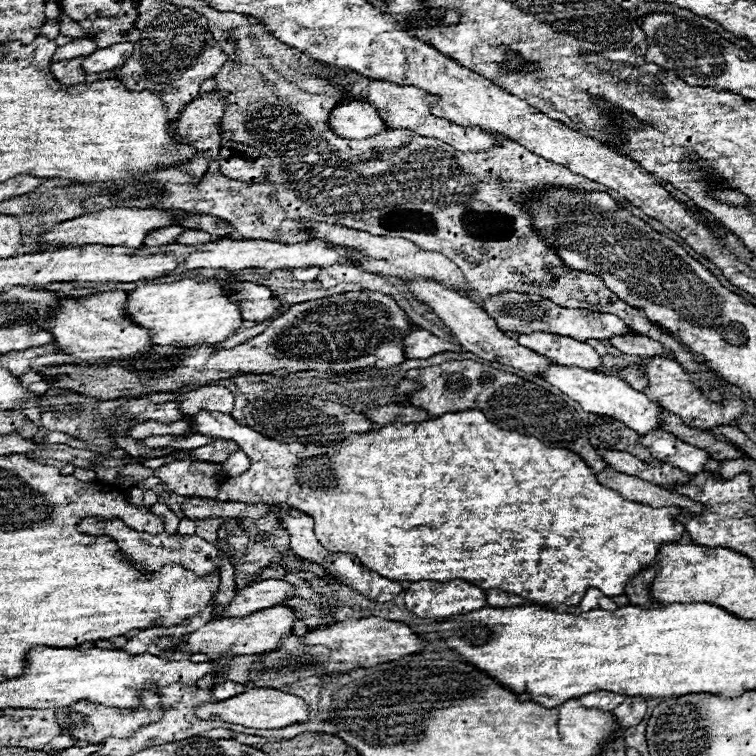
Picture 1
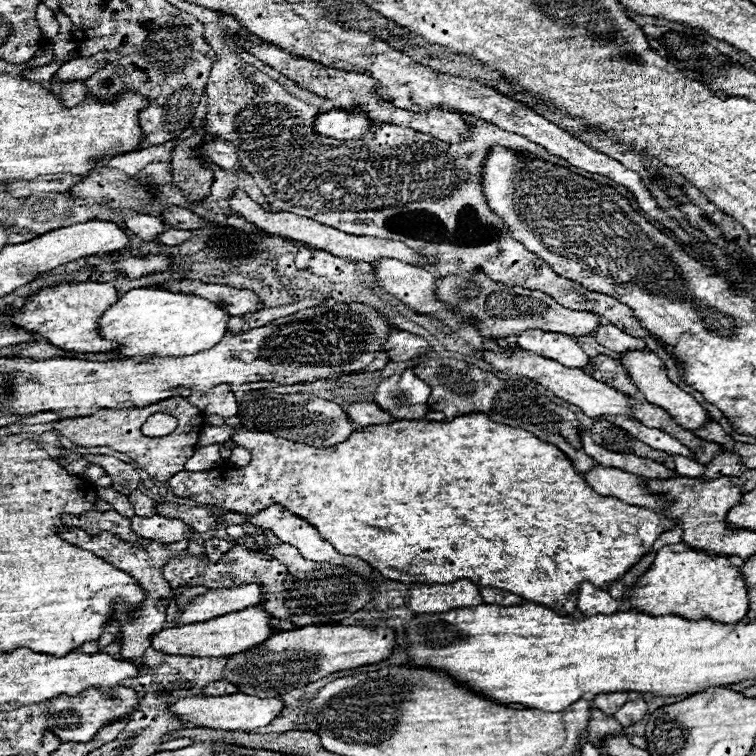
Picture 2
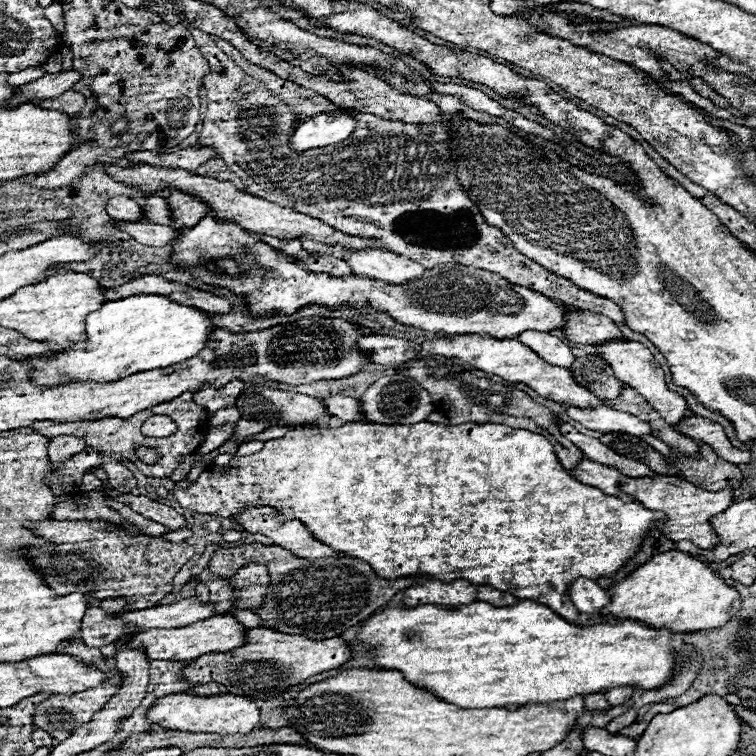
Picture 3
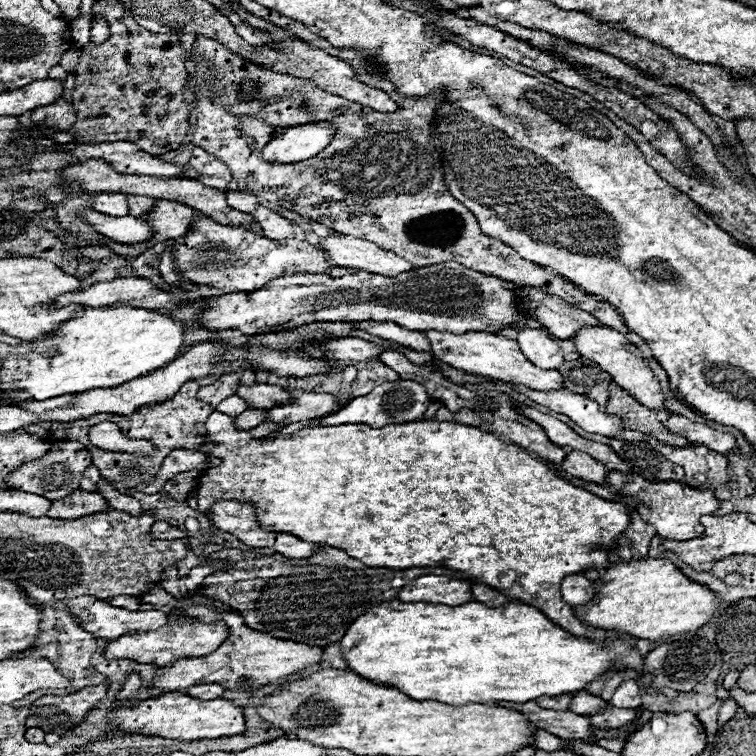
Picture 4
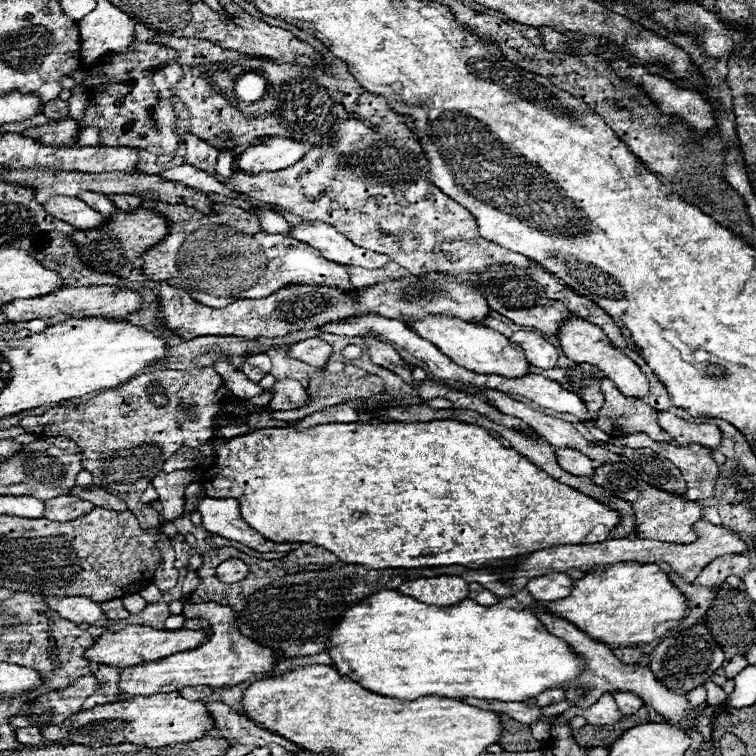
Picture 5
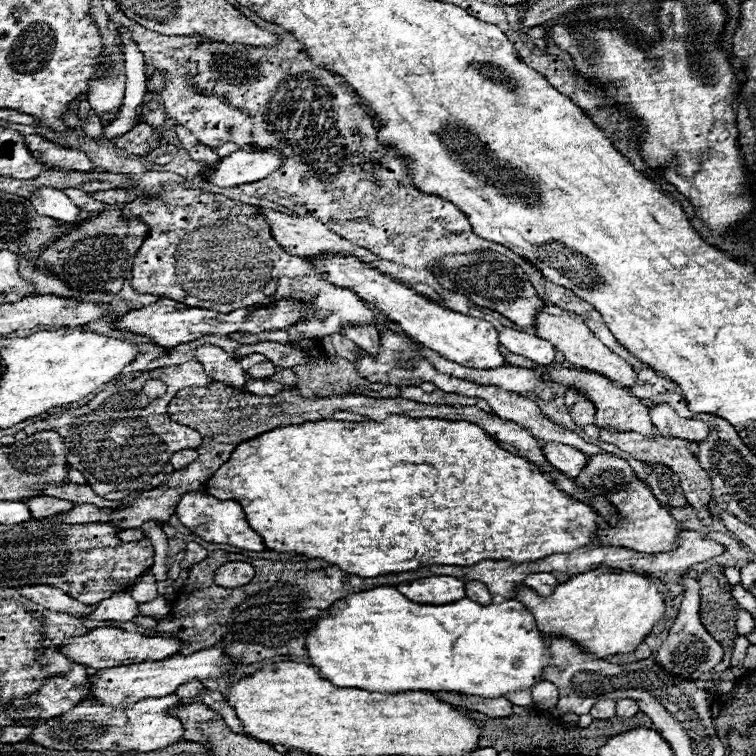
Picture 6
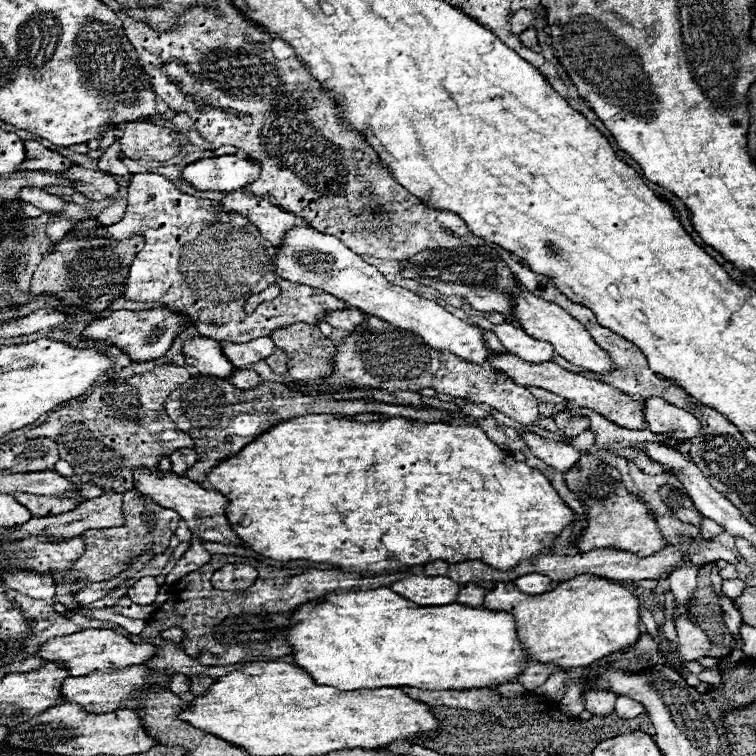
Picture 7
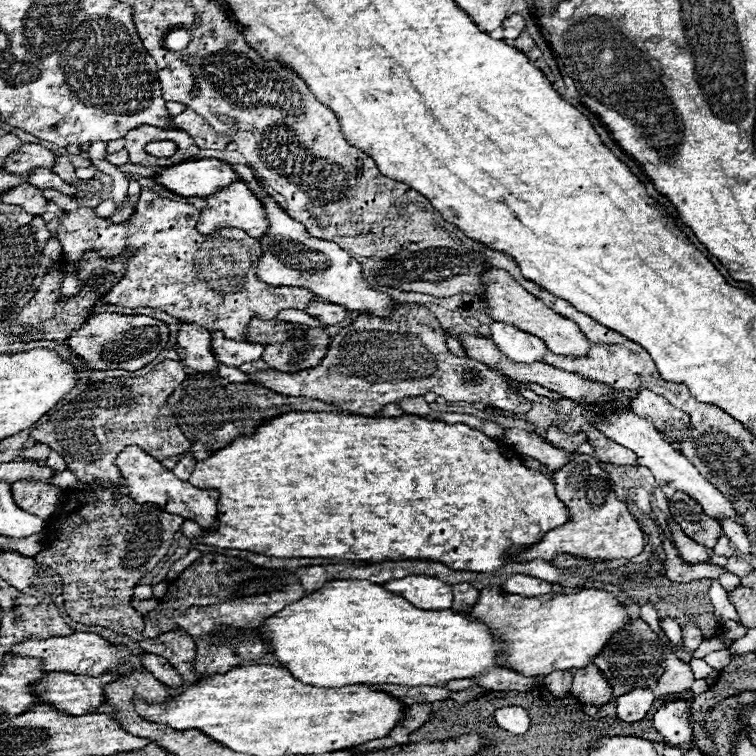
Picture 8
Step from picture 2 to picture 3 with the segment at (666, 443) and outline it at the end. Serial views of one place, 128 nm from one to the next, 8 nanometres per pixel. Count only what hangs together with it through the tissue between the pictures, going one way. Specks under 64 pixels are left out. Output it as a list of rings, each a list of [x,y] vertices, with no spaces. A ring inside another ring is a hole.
[[[564,406],[570,414],[570,418],[582,422],[590,430],[598,432],[628,432],[632,436],[654,436],[648,422],[638,420],[636,416],[628,412],[612,410],[610,406],[600,408],[576,408],[576,406]]]

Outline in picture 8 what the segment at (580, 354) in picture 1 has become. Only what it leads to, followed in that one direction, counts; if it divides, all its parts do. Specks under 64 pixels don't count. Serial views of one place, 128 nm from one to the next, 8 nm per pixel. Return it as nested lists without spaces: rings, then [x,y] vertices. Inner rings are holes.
[[[494,322],[490,326],[492,334],[490,338],[494,340],[494,344],[508,356],[512,358],[514,362],[520,362],[520,364],[534,364],[534,362],[540,362],[544,360],[548,348],[546,344],[532,336],[532,334],[526,334],[522,330],[518,330],[516,326],[512,324],[504,324],[504,322]]]

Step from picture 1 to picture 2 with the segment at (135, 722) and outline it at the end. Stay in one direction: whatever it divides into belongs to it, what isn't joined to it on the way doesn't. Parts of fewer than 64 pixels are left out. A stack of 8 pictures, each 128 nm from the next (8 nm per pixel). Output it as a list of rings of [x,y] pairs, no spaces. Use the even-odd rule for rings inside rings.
[[[88,688],[88,692],[80,692],[80,696],[60,696],[60,700],[52,700],[52,704],[48,704],[48,730],[62,742],[88,742],[104,726],[132,716],[138,710],[138,704],[140,694],[132,688],[118,688],[112,700],[100,696],[100,692],[92,688]]]

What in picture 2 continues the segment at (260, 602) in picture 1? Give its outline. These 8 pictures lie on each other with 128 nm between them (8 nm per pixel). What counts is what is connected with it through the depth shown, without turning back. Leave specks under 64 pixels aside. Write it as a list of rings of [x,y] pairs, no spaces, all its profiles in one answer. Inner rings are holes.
[[[244,584],[236,588],[220,588],[208,590],[202,596],[196,596],[180,610],[180,624],[188,622],[204,622],[212,620],[220,614],[238,612],[262,602],[262,586],[260,584]]]

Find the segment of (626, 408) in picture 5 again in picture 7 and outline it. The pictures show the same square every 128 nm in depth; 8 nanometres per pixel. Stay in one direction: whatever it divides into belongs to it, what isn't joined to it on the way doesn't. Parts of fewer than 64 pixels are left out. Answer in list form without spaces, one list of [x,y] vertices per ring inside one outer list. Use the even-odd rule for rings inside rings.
[[[492,354],[492,364],[494,370],[504,372],[508,378],[512,378],[516,384],[520,386],[538,386],[544,390],[550,390],[562,398],[566,398],[570,404],[574,406],[582,406],[582,408],[590,408],[598,414],[602,414],[604,418],[608,418],[610,422],[628,428],[628,430],[646,430],[648,424],[644,420],[644,404],[632,400],[628,394],[622,394],[620,390],[600,382],[600,380],[592,380],[588,376],[564,370],[562,366],[548,362],[548,364],[528,364],[524,360],[516,360],[516,356],[510,354]]]

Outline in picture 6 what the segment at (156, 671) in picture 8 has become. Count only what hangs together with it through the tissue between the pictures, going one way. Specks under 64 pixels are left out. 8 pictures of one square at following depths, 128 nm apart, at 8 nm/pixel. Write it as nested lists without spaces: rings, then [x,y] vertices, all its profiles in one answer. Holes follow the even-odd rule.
[[[192,680],[192,682],[186,682],[186,684],[182,684],[178,690],[176,690],[176,694],[180,696],[180,698],[194,698],[194,696],[198,696],[200,692],[202,692],[202,682],[196,682],[196,680]]]

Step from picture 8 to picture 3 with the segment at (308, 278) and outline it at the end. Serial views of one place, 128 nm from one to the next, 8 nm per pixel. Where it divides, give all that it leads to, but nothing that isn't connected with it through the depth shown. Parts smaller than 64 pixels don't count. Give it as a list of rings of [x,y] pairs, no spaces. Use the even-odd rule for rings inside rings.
[[[464,334],[464,336],[454,336],[454,338],[434,338],[434,340],[426,340],[422,344],[422,350],[418,352],[416,358],[422,358],[424,354],[442,354],[446,358],[462,358],[462,360],[470,362],[474,368],[502,376],[508,382],[524,382],[532,390],[536,390],[538,396],[544,396],[544,398],[550,396],[552,400],[556,400],[560,404],[578,406],[578,408],[594,408],[594,406],[606,404],[594,392],[580,386],[572,378],[572,372],[568,368],[550,366],[536,352],[532,352],[530,348],[524,348],[524,344],[520,344],[518,340],[496,340],[492,336],[476,336],[476,334],[472,334],[472,336]]]

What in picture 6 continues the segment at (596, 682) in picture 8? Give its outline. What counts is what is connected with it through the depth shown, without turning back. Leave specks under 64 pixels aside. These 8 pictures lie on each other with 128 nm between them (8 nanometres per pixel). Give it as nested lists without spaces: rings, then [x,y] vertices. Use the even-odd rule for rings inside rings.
[[[600,700],[592,706],[590,716],[594,720],[608,720],[612,716],[616,716],[616,700]]]

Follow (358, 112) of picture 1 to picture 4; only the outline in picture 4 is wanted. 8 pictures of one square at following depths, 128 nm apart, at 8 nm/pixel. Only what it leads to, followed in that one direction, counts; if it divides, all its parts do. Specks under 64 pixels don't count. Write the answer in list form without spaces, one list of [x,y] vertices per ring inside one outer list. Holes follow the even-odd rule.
[[[328,120],[292,126],[266,144],[266,148],[262,150],[262,158],[280,164],[300,162],[324,150],[332,142],[334,134],[336,128]]]

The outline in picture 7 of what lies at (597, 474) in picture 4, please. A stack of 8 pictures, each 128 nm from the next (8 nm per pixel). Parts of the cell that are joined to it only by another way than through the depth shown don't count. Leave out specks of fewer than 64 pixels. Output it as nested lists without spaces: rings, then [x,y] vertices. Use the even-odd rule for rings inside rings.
[[[522,432],[522,438],[536,458],[544,460],[548,466],[552,466],[554,470],[560,470],[560,472],[568,472],[568,468],[572,468],[572,464],[576,464],[578,458],[582,456],[576,448],[572,448],[566,442],[548,440],[548,438],[542,438],[532,432]]]

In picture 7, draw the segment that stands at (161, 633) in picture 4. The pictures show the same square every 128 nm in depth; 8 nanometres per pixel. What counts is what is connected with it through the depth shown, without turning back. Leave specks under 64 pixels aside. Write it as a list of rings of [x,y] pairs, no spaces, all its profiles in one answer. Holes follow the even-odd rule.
[[[88,628],[88,630],[80,630],[76,634],[70,634],[70,636],[60,636],[60,638],[48,640],[46,644],[40,646],[38,656],[70,668],[72,676],[86,676],[96,670],[118,670],[118,668],[126,668],[126,666],[144,664],[150,656],[156,656],[158,650],[160,648],[154,644],[134,644],[126,636],[122,636],[110,628]]]

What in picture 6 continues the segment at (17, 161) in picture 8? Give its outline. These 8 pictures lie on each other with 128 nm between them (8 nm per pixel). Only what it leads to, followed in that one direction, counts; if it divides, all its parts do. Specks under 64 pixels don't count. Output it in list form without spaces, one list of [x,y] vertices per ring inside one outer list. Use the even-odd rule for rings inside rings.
[[[28,134],[24,138],[26,138],[26,144],[32,150],[32,154],[44,164],[58,166],[62,170],[76,170],[76,172],[88,172],[94,168],[82,150],[60,146],[52,140],[42,138],[40,134]]]

